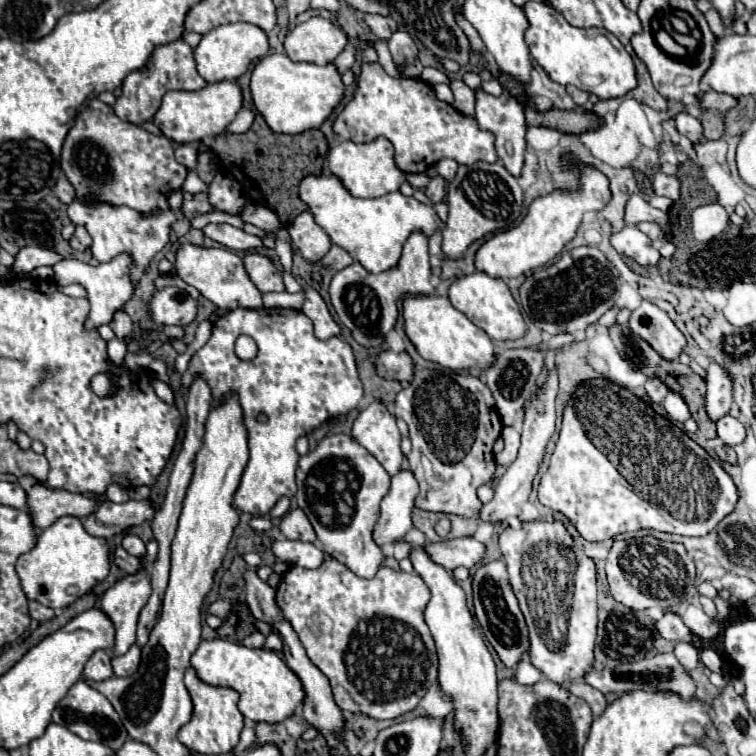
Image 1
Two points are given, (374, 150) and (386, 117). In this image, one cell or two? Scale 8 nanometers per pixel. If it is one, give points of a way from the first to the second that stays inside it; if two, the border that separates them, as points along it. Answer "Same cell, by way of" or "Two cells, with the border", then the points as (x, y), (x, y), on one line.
Two cells, with the border (351, 141), (355, 143), (368, 143), (380, 136), (386, 137), (393, 144), (397, 167), (406, 174)

